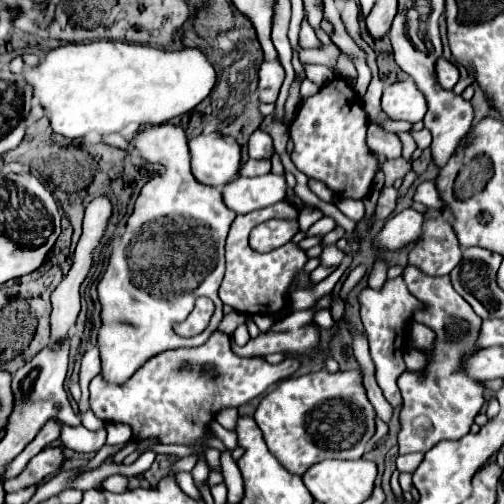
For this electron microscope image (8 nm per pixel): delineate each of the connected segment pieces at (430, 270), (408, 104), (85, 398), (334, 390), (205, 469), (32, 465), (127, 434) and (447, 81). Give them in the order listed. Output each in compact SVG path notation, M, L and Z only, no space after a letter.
M427 210L423 214L421 238L409 252L409 266L419 268L427 276L445 276L459 264L461 246L453 226L445 220L441 210Z
M411 78L403 82L395 82L383 90L381 98L383 112L393 120L407 120L411 124L423 120L427 112L427 104L423 94L417 90Z
M91 346L83 358L81 358L81 370L79 370L79 386L81 386L81 399L78 403L79 413L82 414L89 406L89 382L101 372L101 358L99 358L99 348Z
M321 370L315 373L297 376L297 378L285 378L277 384L275 390L263 396L259 408L253 414L259 430L265 430L265 442L269 452L287 468L289 472L303 474L309 466L327 460L327 458L339 458L339 460L357 460L365 454L367 442L375 434L375 410L371 402L367 400L365 386L361 380L359 370L339 371L329 373Z
M199 454L199 462L195 464L195 468L191 470L191 474L193 474L193 478L195 478L195 484L201 484L201 482L205 482L207 480L207 476L209 476L209 466L207 466L207 460Z
M59 446L45 448L43 452L39 452L39 456L35 456L35 460L31 460L27 464L27 468L17 478L11 478L4 482L5 493L23 490L33 484L41 484L47 476L55 474L63 462L65 462L63 448L59 448Z
M107 422L107 444L125 444L131 440L131 426L129 424L117 424L117 422Z
M445 58L437 60L437 80L445 90L453 90L453 86L459 82L459 70L455 64L451 64Z

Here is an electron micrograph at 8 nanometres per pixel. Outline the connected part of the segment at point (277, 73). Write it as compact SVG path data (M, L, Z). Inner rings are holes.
M271 60L271 62L263 62L259 68L259 102L263 104L273 104L279 96L279 88L283 84L285 72L279 64L279 60Z

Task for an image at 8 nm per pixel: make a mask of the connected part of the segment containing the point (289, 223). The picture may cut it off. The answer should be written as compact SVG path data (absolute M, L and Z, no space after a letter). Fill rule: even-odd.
M267 220L255 226L249 234L249 246L257 252L271 252L287 244L299 232L297 220Z

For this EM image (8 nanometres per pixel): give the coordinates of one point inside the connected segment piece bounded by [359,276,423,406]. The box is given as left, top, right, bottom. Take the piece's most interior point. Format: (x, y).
(384, 312)

